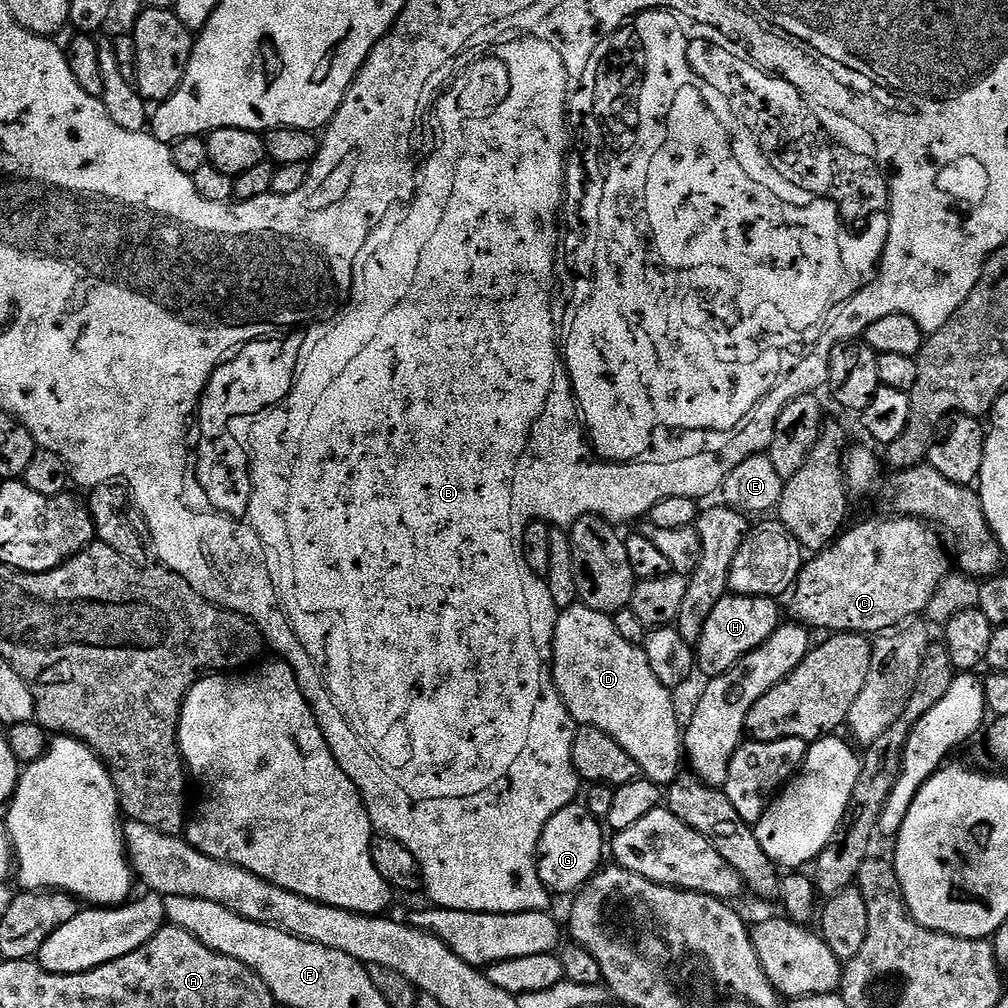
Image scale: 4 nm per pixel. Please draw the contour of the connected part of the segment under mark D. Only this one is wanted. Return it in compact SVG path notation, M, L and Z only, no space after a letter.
M579 602L563 609L556 618L556 629L554 630L554 638L552 639L551 665L552 680L556 683L558 694L566 706L566 710L571 714L573 721L577 725L585 724L586 726L594 726L598 730L602 730L602 734L610 734L610 738L614 738L614 742L618 742L618 746L622 746L622 750L626 750L626 754L630 754L630 758L634 758L634 762L640 767L643 779L653 780L655 784L667 786L681 775L682 720L676 717L676 704L672 701L673 693L666 686L662 686L662 682L658 682L658 678L654 678L654 670L650 670L650 662L646 658L644 651L630 646L630 642L626 642L626 638L622 638L622 634L618 634L618 630L614 630L614 619L609 613L590 610L585 604Z

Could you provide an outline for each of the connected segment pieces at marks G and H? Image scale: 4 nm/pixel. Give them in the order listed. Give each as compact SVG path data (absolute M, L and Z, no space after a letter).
M580 802L567 804L544 824L536 847L536 869L538 878L549 893L571 897L600 871L606 860L606 836L604 840L603 831L601 821L596 820L594 814L590 814L590 810Z
M725 594L702 626L700 639L694 645L694 664L704 678L721 676L743 656L766 642L780 627L782 617L777 601L770 596L738 596Z

